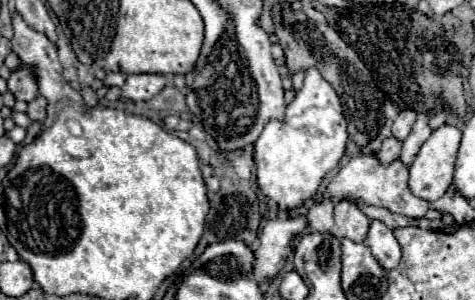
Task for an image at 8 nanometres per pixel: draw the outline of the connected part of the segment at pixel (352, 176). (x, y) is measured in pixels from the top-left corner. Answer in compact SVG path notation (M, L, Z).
M363 152L361 156L351 158L339 170L339 174L329 182L325 196L333 198L333 202L339 202L345 196L355 196L357 202L365 202L371 206L383 206L395 214L403 214L409 218L423 218L425 212L429 210L429 202L413 196L413 192L407 186L407 178L409 178L409 170L399 160L395 160L389 166L381 166L381 162L377 160L375 154Z

